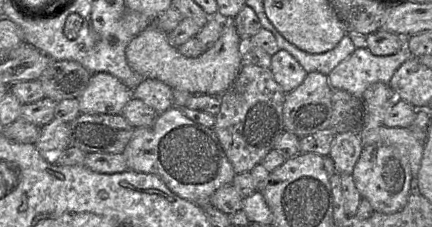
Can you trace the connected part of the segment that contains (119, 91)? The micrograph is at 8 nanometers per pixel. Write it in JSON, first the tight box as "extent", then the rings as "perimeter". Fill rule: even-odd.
{"extent":[76,72,132,115],"perimeter":[[[100,72],[92,74],[86,88],[76,99],[82,114],[117,115],[131,98],[132,90],[118,78]]]}

